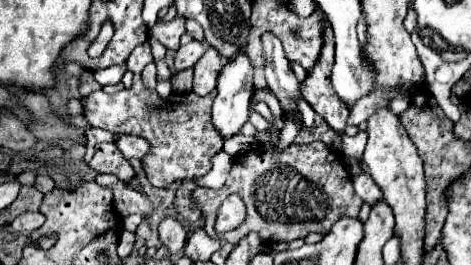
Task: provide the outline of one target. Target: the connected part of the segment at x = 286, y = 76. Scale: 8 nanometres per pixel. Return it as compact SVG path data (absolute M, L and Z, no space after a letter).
M265 33L263 35L263 51L267 57L265 75L267 75L269 89L279 99L281 109L283 109L283 117L295 117L295 123L299 127L301 125L301 111L297 107L297 99L301 97L301 91L299 91L299 81L295 79L295 73L291 71L289 61L285 59L283 45L275 35Z

